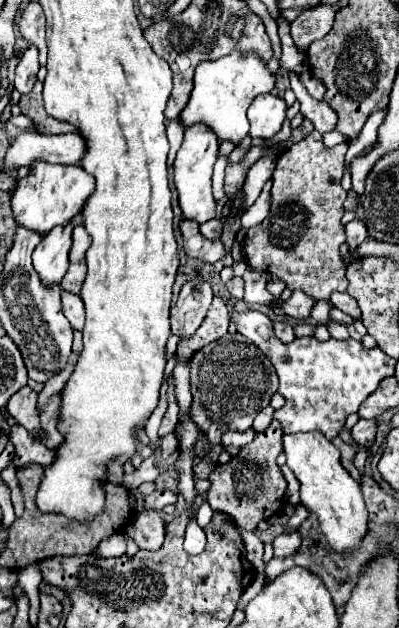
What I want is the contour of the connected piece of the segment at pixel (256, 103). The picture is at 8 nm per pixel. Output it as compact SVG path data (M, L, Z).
M259 96L259 100L253 100L247 116L251 122L251 132L249 136L253 138L273 138L283 122L285 122L285 114L287 114L287 104L281 96Z

